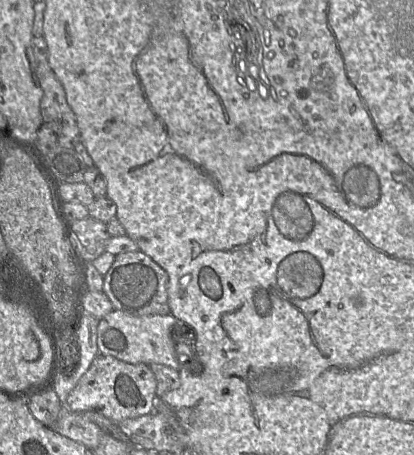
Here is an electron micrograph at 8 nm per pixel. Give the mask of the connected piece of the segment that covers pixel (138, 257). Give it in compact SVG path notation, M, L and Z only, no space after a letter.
M142 251L115 255L114 262L103 277L103 292L114 309L134 316L170 314L167 293L168 274Z

